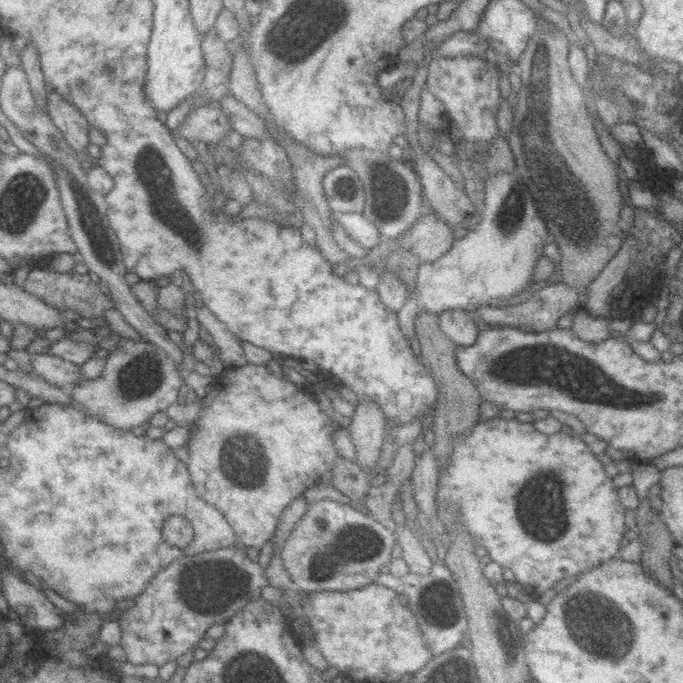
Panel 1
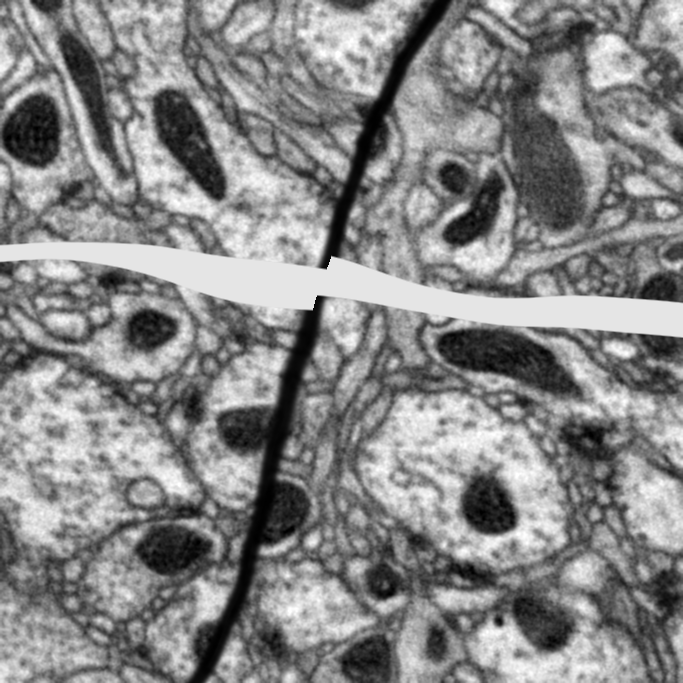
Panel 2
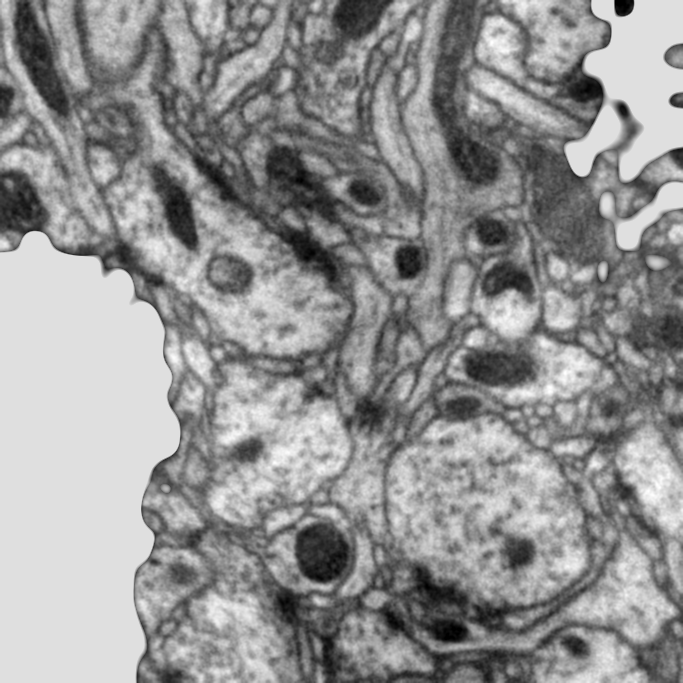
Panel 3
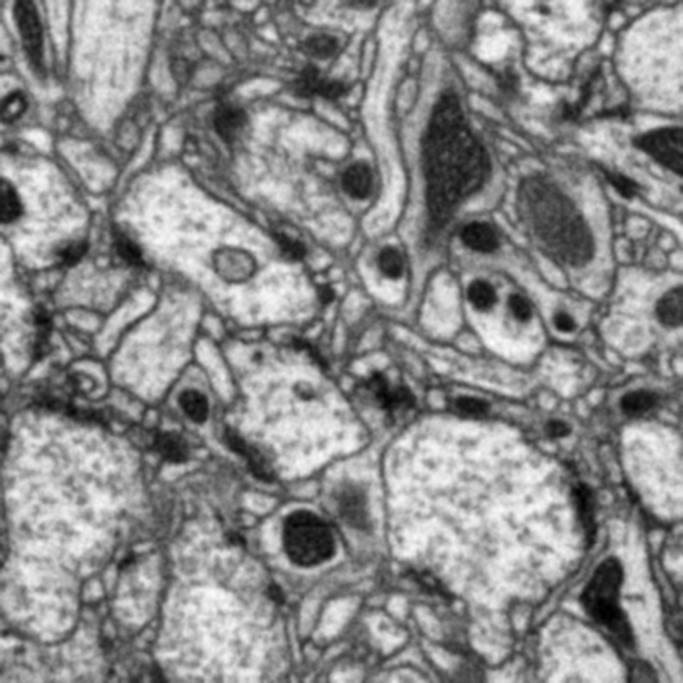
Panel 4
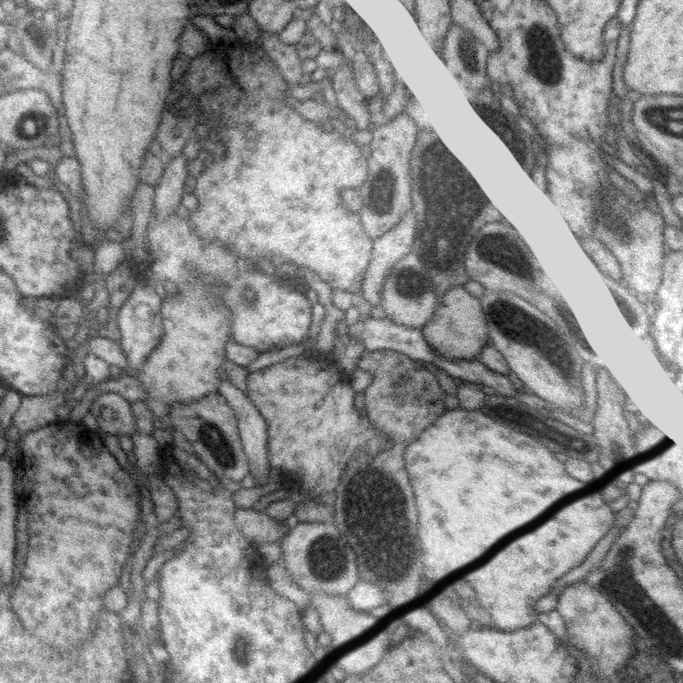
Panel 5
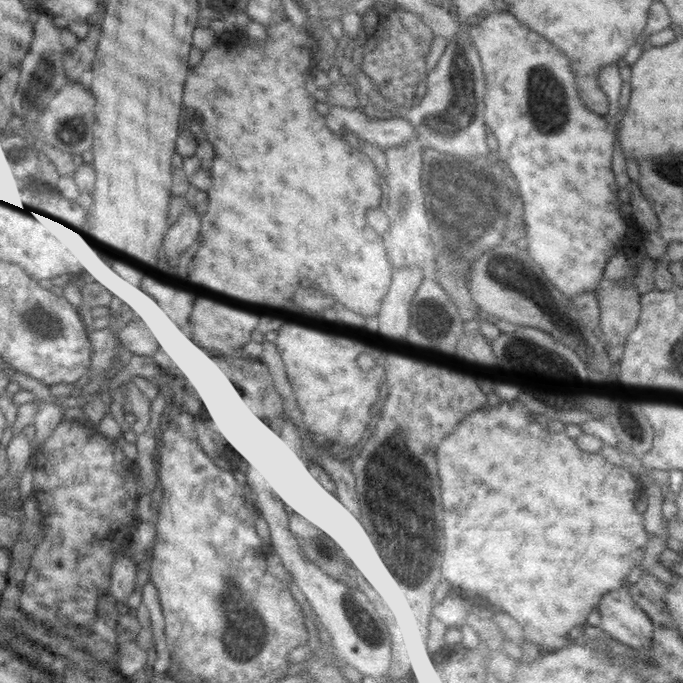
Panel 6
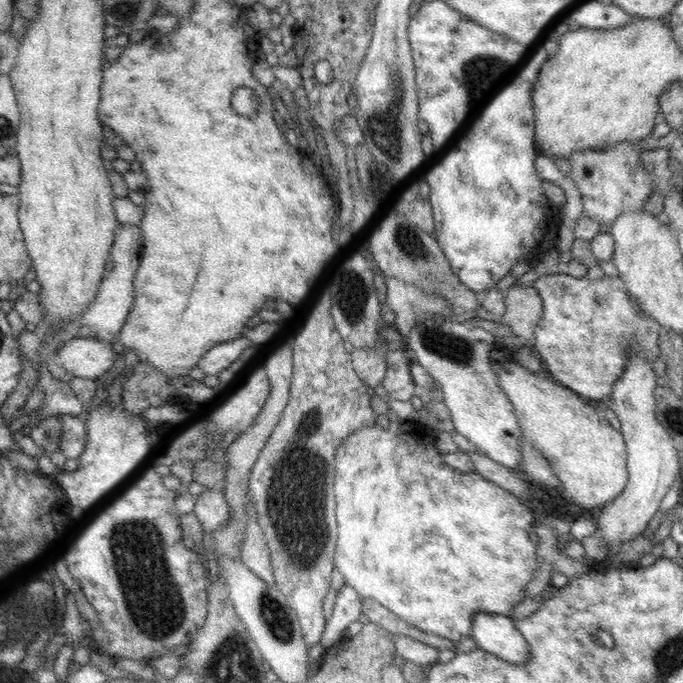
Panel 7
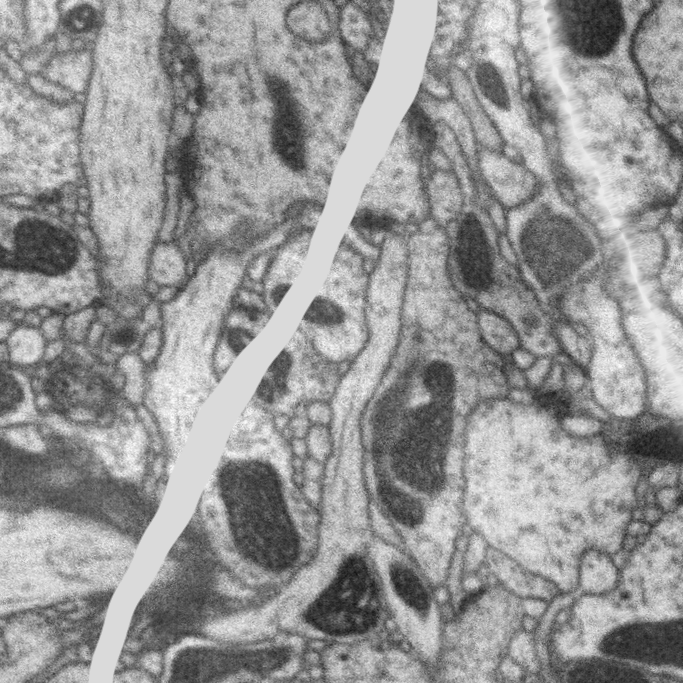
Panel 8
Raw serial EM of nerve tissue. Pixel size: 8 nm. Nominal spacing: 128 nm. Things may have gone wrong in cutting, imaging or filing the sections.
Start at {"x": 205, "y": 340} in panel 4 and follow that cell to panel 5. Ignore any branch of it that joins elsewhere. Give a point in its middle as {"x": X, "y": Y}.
{"x": 252, "y": 430}

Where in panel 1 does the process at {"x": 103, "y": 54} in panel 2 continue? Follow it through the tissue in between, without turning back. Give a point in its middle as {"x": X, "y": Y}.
{"x": 73, "y": 126}

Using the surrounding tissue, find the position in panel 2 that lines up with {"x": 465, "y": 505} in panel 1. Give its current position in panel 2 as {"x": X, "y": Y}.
{"x": 407, "y": 475}

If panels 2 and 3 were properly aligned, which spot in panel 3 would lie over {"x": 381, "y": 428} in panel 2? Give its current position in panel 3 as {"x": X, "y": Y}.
{"x": 413, "y": 467}

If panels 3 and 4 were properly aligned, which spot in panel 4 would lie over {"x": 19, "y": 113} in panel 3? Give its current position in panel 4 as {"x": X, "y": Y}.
{"x": 19, "y": 125}

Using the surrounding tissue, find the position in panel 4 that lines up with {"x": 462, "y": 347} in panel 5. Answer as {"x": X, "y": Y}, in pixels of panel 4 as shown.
{"x": 442, "y": 340}

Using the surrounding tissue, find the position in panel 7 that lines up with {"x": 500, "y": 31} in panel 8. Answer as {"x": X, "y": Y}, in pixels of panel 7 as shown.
{"x": 393, "y": 88}

